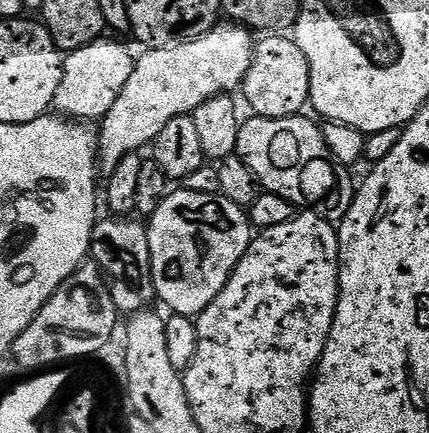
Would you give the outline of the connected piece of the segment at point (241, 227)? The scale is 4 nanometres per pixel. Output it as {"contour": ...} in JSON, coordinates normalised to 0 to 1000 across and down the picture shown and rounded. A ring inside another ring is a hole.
{"contour":[[[429,434],[406,436],[380,462],[380,471],[371,471],[371,480],[345,497],[343,529],[364,686],[373,695],[378,688],[396,707],[392,714],[401,723],[443,730],[473,723],[492,693],[510,684],[594,547],[594,524],[564,478],[538,471],[538,462],[529,462],[517,448],[466,448]]]}

